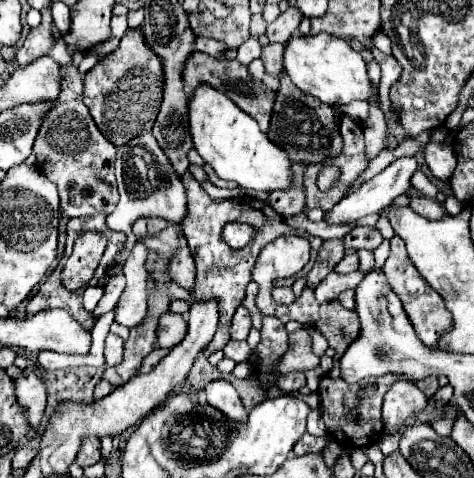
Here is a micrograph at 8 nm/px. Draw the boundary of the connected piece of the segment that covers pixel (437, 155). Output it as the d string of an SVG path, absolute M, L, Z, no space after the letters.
M426 144L426 162L432 170L432 174L440 180L448 180L456 168L456 156L452 152L452 146L448 144Z

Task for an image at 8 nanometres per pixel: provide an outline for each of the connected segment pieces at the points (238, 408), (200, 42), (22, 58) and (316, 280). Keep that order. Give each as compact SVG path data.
M216 380L216 382L208 384L204 394L206 394L206 402L210 406L214 406L216 410L220 410L230 422L236 422L236 424L248 422L248 412L230 382Z
M196 38L194 48L196 48L198 52L206 52L206 54L210 54L210 56L214 56L214 58L220 58L220 54L226 50L224 44L220 44L220 42L212 40L212 38Z
M44 8L44 10L42 10L42 24L40 24L40 28L34 28L34 30L26 36L22 48L20 48L18 54L16 54L16 62L18 62L20 66L28 66L28 64L32 64L34 60L38 60L38 58L50 54L50 50L54 48L54 44L56 44L56 40L54 40L54 34L52 34L50 8Z
M324 240L316 264L306 274L306 288L316 288L324 280L324 276L334 270L334 266L340 262L342 256L344 256L344 246L340 244L340 240Z

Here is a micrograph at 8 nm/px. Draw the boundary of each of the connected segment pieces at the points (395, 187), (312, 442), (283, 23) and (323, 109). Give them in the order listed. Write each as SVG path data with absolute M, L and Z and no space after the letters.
M402 156L398 160L394 160L388 168L384 168L378 176L374 176L372 180L364 182L354 194L348 194L344 196L330 212L326 212L326 220L332 222L332 224L342 224L342 222L350 222L350 220L358 220L366 214L376 214L380 212L382 208L386 208L396 196L400 194L406 194L410 190L410 178L412 174L416 172L418 164L416 164L416 158L414 156Z
M305 433L302 438L300 438L300 444L296 444L294 454L296 454L296 456L303 456L310 453L320 453L325 445L325 436L315 437Z
M290 6L286 12L282 12L272 24L268 24L268 40L270 42L282 42L286 44L290 40L290 36L294 36L298 32L300 20L302 20L302 12L296 6Z
M286 72L280 76L280 88L276 92L276 104L272 112L272 122L268 130L268 138L278 146L284 148L290 162L302 162L302 164L322 164L342 150L342 136L338 132L338 112L334 106L328 106L314 96L308 96L300 92L288 80Z

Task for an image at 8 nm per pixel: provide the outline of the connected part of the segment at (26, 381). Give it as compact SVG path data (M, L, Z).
M24 370L24 374L16 378L16 396L28 408L30 424L38 428L48 404L48 392L44 384L30 370Z

